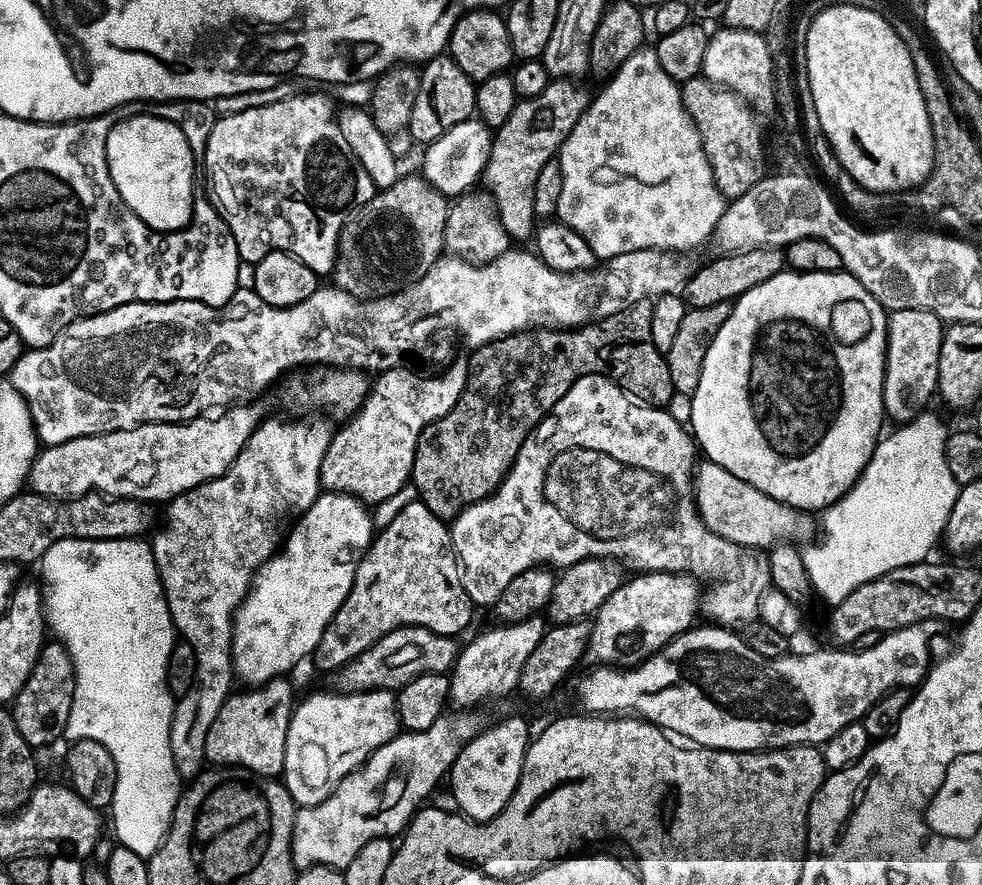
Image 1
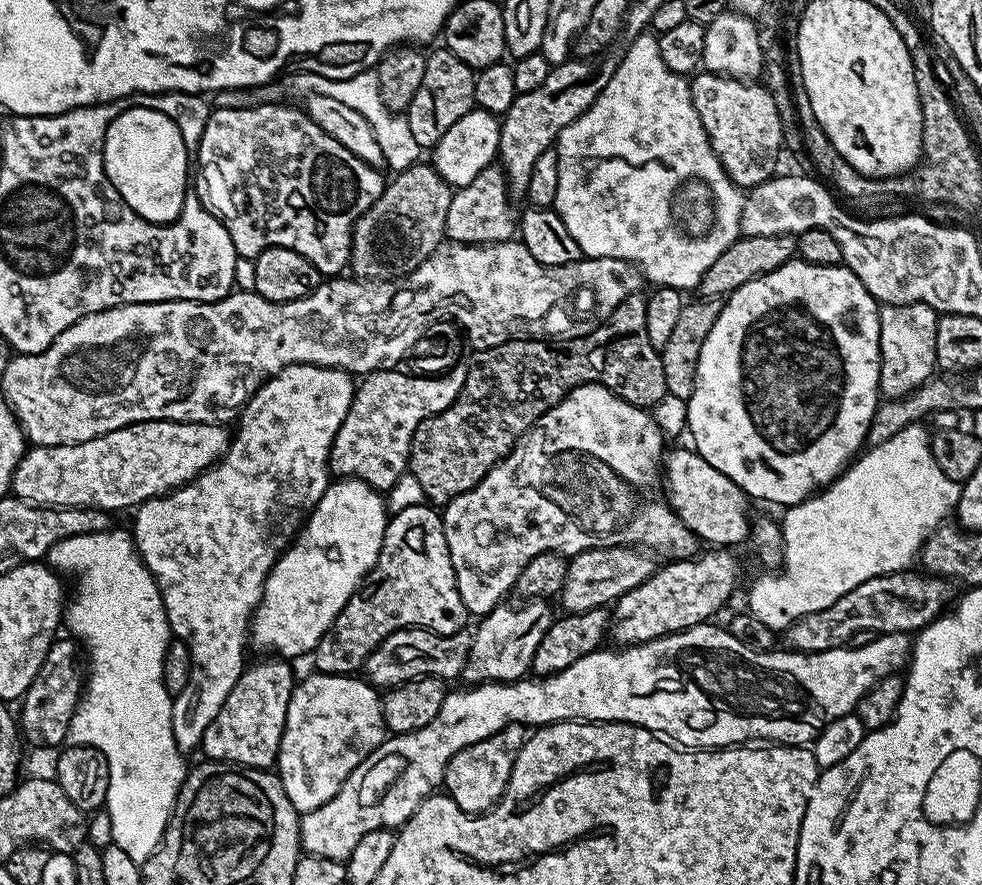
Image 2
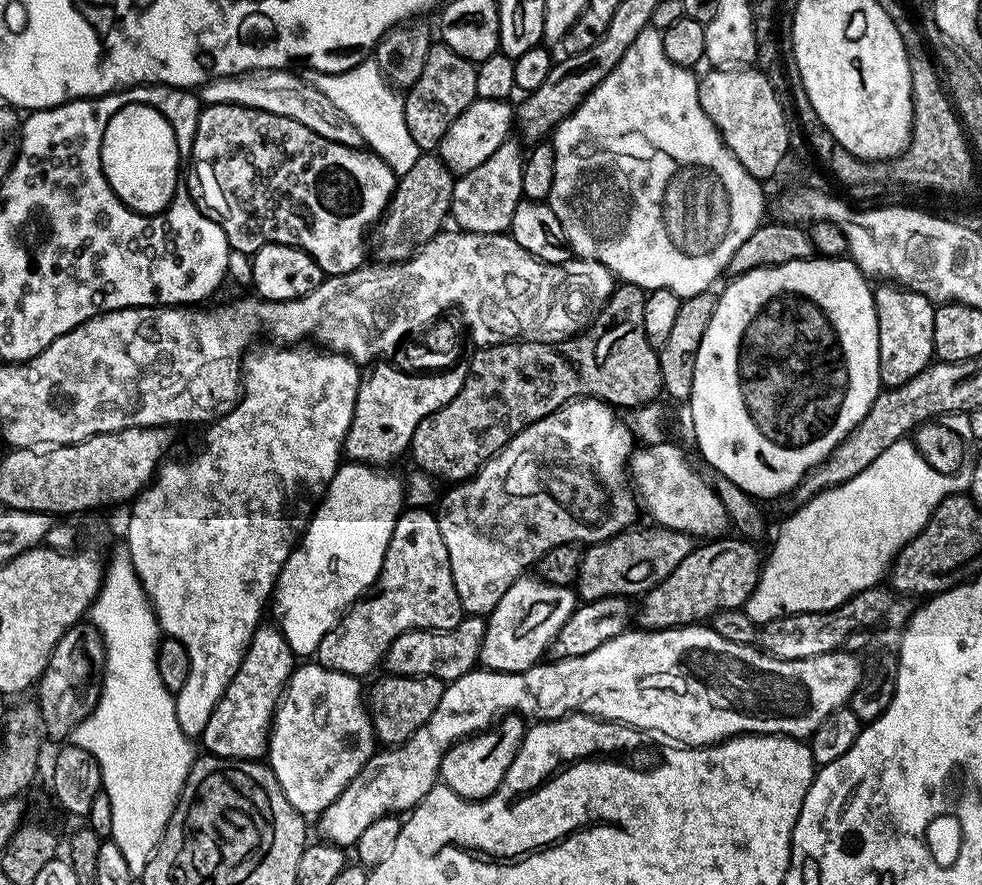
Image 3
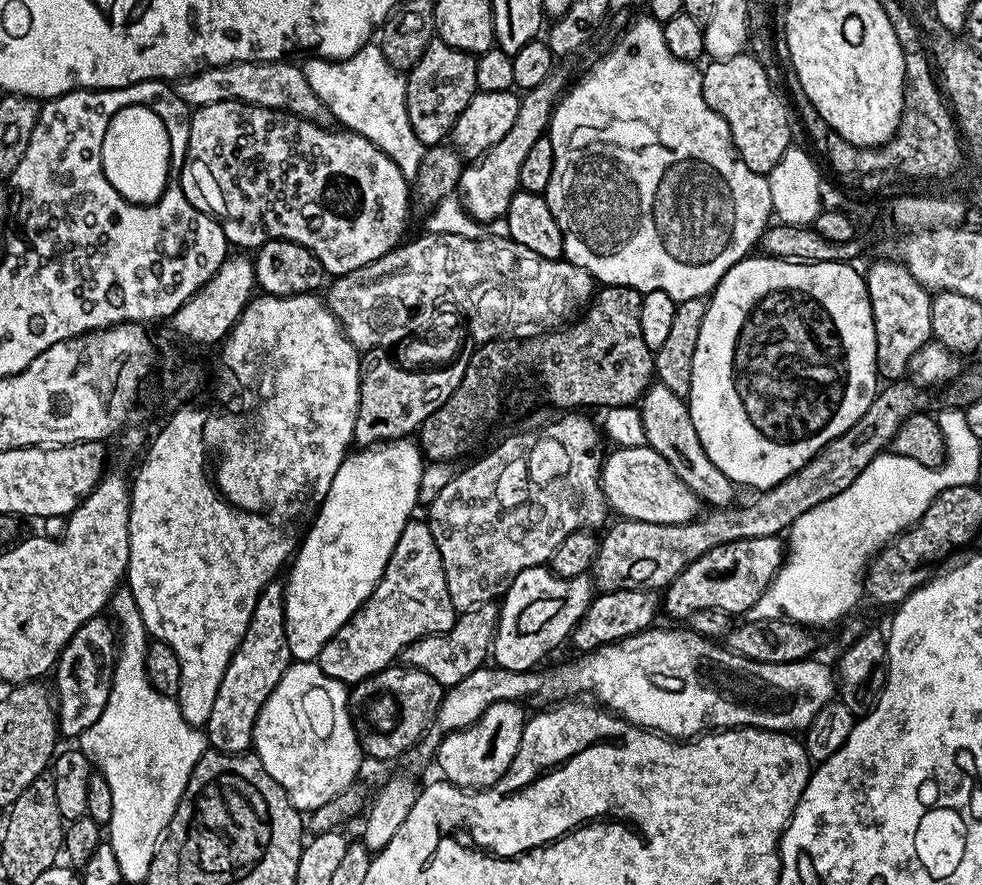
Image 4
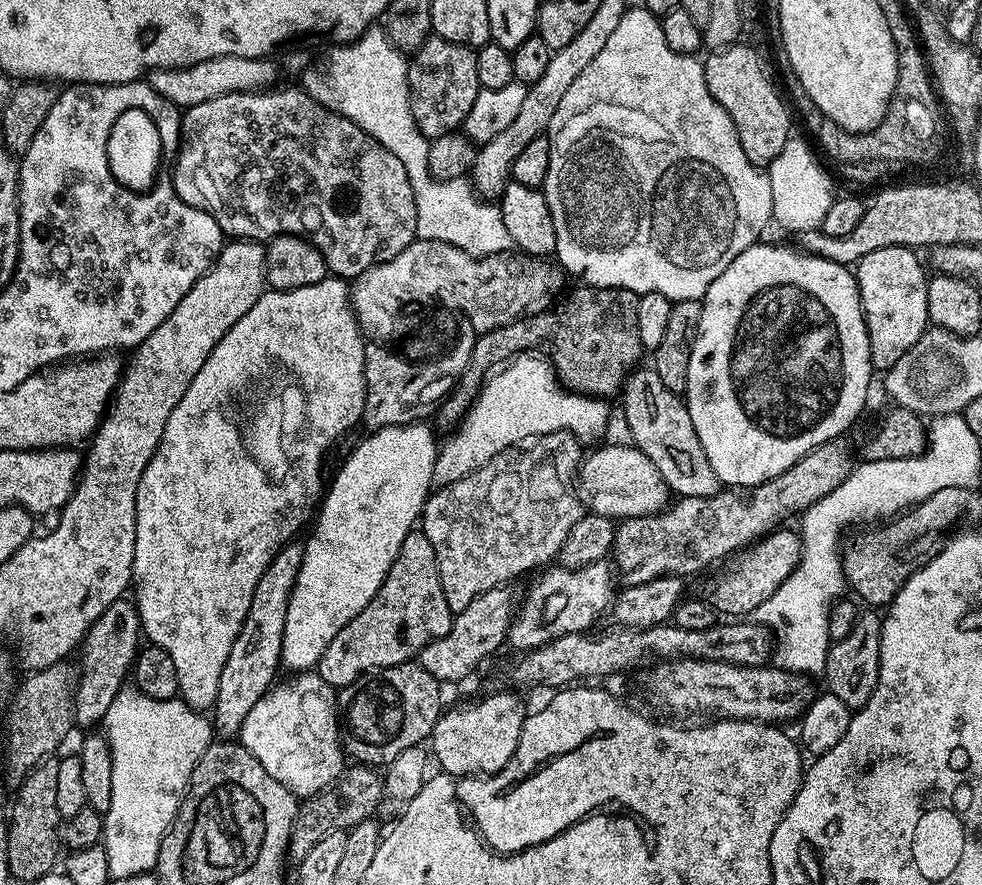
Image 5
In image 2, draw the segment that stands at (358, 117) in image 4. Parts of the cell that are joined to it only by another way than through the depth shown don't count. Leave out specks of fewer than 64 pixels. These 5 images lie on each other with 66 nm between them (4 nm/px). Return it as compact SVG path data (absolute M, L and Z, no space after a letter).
M368 69L362 74L356 74L353 78L344 80L327 79L322 75L314 75L312 72L301 72L299 70L285 73L278 82L281 88L288 94L294 94L297 98L307 95L323 94L328 98L334 98L338 102L343 102L345 106L358 110L366 122L370 122L370 130L374 130L374 138L378 138L378 146L382 146L382 158L385 165L393 173L406 170L411 164L417 163L421 159L422 150L418 142L414 142L414 134L410 134L410 126L403 115L391 112L382 102L380 95L380 84L378 76L374 70Z

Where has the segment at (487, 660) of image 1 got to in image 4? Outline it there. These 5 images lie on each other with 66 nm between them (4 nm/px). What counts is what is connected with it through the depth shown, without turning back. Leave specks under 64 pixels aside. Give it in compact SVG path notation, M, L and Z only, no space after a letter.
M551 567L523 568L513 576L508 591L499 601L500 617L496 623L496 633L492 639L491 659L495 667L514 670L515 672L531 672L543 656L548 656L560 643L567 641L576 629L576 624L586 614L594 595L594 584L588 576L578 578L562 578L552 573Z

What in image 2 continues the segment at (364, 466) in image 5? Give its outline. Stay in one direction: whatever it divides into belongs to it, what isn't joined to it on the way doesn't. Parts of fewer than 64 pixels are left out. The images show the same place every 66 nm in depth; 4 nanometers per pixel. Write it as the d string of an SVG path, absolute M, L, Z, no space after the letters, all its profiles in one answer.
M340 478L329 483L322 498L305 519L296 539L284 549L264 583L264 593L256 611L252 613L250 640L260 648L273 648L280 658L304 656L313 651L316 643L324 637L326 630L338 618L342 606L356 593L362 581L378 562L382 550L382 538L388 525L390 513L386 500L377 489L366 482L351 478Z

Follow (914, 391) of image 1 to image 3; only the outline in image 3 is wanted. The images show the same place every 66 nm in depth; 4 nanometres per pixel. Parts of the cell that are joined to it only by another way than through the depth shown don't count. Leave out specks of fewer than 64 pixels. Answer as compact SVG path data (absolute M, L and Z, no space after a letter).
M880 286L874 292L878 314L878 354L880 383L884 388L897 388L933 363L934 314L932 301L922 294L899 286Z

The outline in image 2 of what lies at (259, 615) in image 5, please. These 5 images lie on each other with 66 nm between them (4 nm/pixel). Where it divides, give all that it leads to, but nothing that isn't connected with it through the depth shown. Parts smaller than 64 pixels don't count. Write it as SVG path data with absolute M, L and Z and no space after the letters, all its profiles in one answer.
M271 658L249 663L244 673L234 682L230 698L222 702L222 710L206 729L202 752L208 760L223 760L244 764L248 768L271 769L280 752L282 734L286 726L286 710L290 706L294 679L287 659Z

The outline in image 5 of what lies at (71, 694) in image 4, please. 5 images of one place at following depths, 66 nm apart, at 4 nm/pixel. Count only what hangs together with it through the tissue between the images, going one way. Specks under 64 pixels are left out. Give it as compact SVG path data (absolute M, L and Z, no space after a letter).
M131 599L115 600L110 606L106 606L106 610L102 610L102 614L98 614L94 626L90 626L78 649L80 668L78 664L72 714L79 727L81 724L84 730L92 730L103 721L106 710L110 710L110 702L114 702L121 688L125 687L132 666L136 663L136 653L141 647L140 612Z

